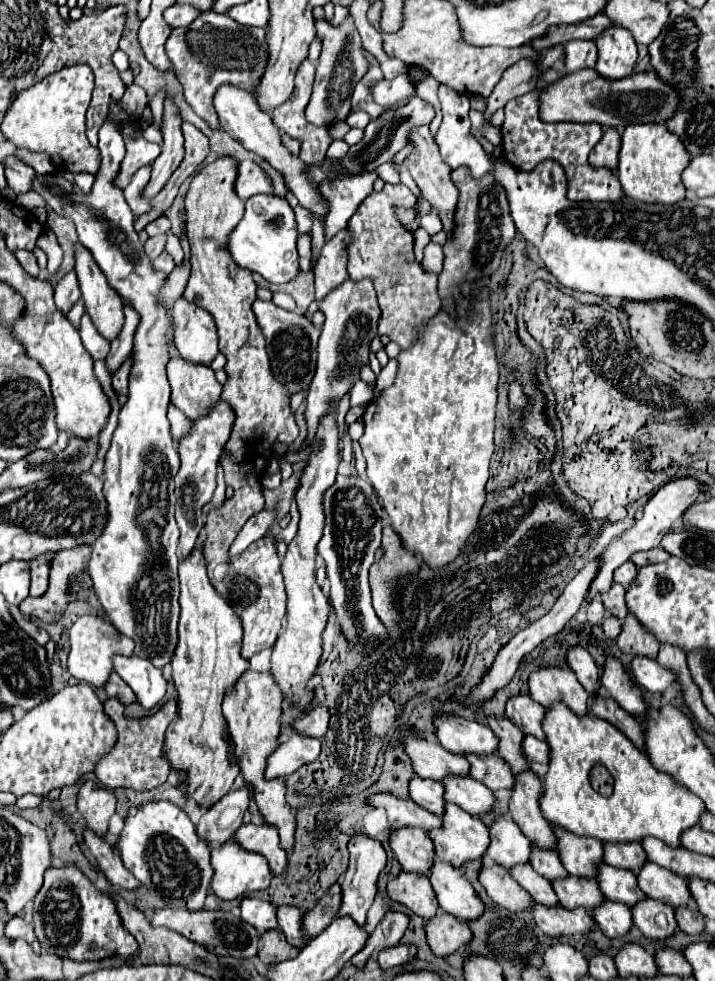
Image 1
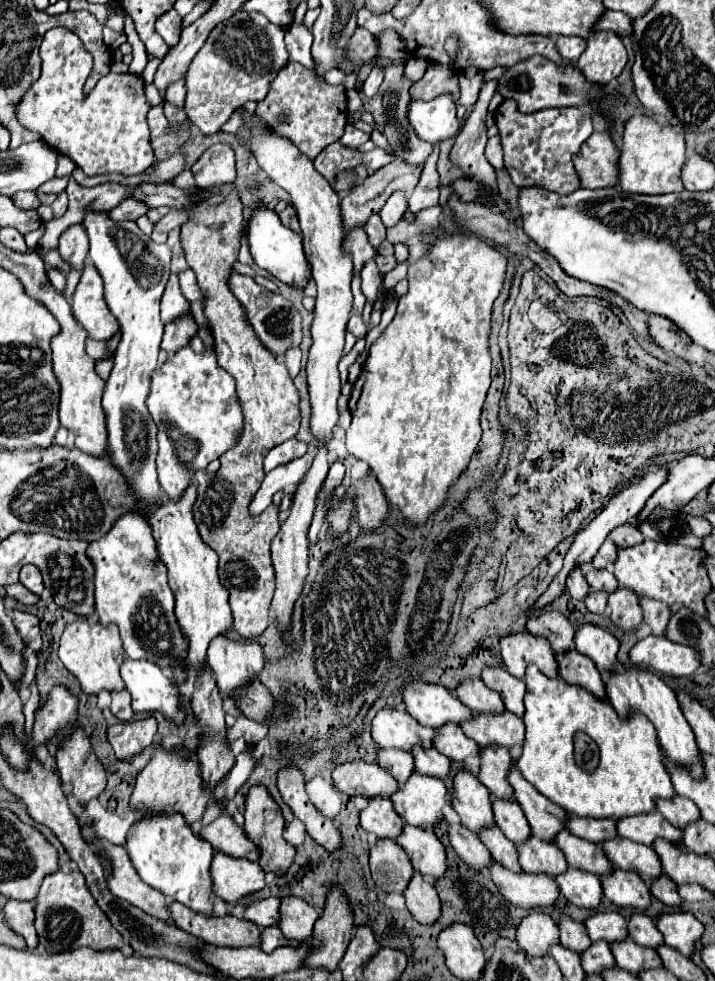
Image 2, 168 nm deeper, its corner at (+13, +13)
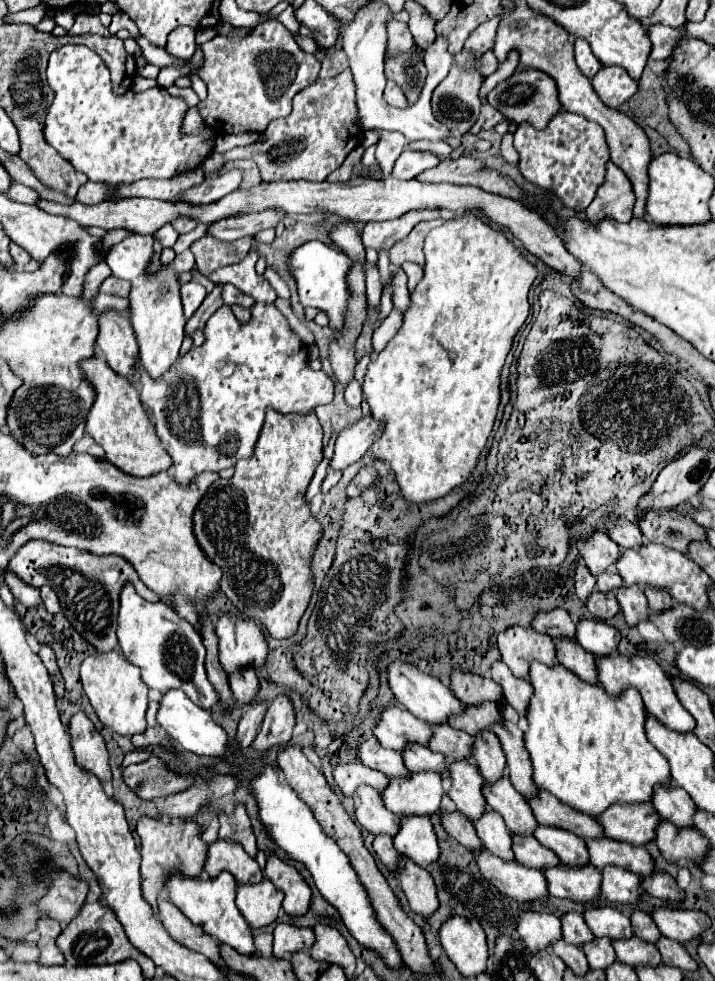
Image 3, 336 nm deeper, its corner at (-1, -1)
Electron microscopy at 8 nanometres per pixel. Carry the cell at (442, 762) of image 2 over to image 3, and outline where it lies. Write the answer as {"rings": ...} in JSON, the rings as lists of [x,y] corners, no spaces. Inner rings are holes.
{"rings":[[[411,742],[403,748],[403,762],[409,772],[421,772],[421,770],[431,770],[431,772],[443,772],[447,766],[447,760],[439,752],[431,752],[427,746],[421,746],[417,742]]]}

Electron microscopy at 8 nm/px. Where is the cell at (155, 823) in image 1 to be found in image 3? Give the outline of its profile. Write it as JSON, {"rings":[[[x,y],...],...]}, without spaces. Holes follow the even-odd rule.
{"rings":[[[205,872],[201,874],[199,880],[183,880],[179,876],[171,876],[171,880],[167,880],[167,890],[169,890],[171,902],[191,920],[191,924],[201,926],[203,932],[215,936],[221,944],[235,948],[239,954],[245,954],[245,956],[257,954],[251,926],[235,906],[237,882],[229,872],[221,872],[215,880],[209,880]]]}

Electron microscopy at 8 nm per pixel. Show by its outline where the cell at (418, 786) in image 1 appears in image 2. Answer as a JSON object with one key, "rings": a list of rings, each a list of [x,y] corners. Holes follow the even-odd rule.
{"rings":[[[381,748],[377,758],[379,758],[377,764],[383,770],[387,770],[401,784],[405,784],[411,778],[411,774],[415,772],[415,762],[413,762],[413,754],[411,752]]]}

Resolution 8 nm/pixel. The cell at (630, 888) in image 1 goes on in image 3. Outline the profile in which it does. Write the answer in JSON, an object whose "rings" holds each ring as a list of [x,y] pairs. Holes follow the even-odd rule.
{"rings":[[[537,826],[533,836],[549,850],[553,850],[561,862],[565,864],[587,864],[589,862],[589,854],[587,854],[587,846],[583,840],[579,840],[579,836],[575,836],[569,830],[563,828],[555,828],[555,826]]]}

